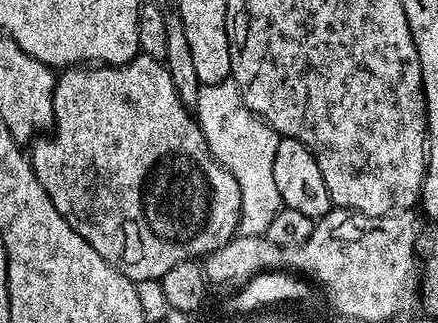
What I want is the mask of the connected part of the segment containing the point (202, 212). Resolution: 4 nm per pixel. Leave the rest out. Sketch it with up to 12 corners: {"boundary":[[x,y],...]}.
{"boundary":[[160,60],[76,65],[30,144],[135,283],[235,238],[241,191]]}

